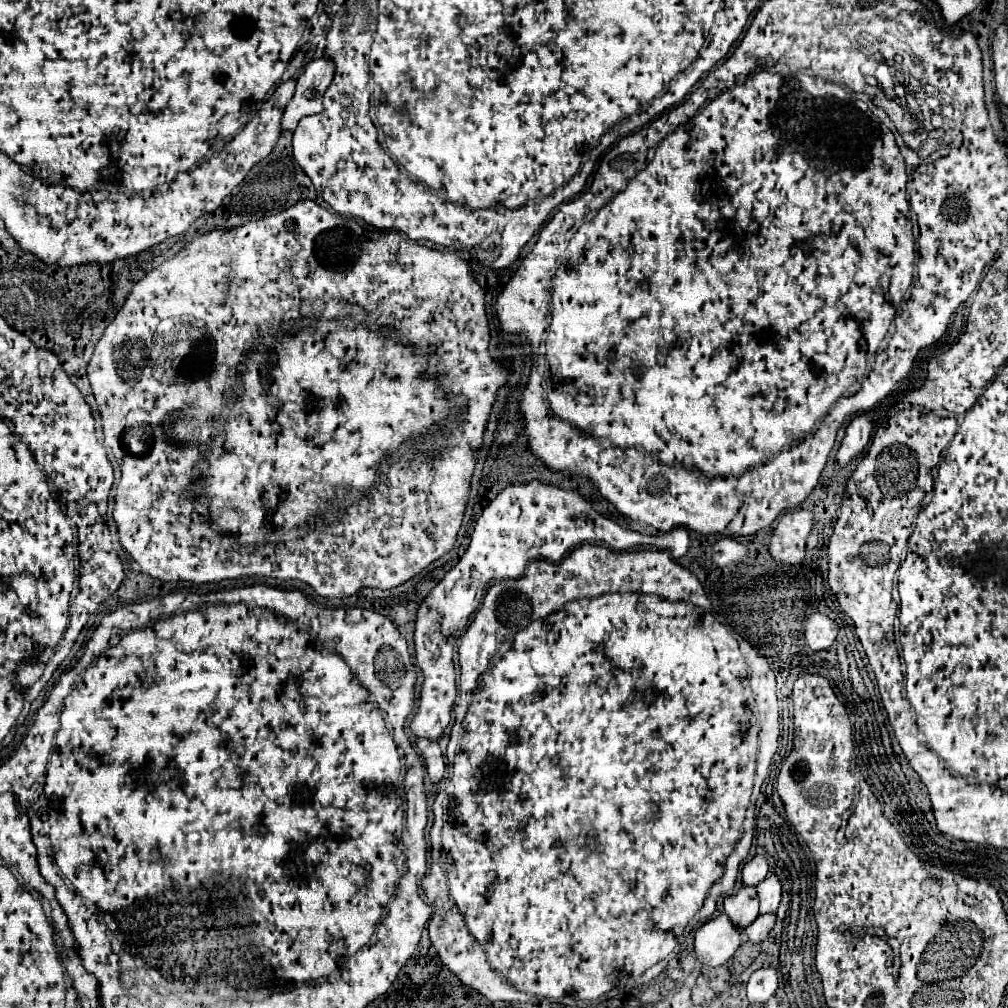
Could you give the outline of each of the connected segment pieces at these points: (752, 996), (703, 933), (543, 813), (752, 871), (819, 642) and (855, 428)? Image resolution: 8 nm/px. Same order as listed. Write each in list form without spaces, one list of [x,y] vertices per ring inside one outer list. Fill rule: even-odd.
[[[772,967],[754,971],[746,985],[750,1005],[764,1005],[776,993],[776,987],[778,987],[778,975]]]
[[[722,913],[716,919],[706,921],[696,931],[694,953],[702,965],[720,967],[734,955],[740,943],[742,943],[742,933]]]
[[[584,543],[558,563],[538,559],[526,567],[522,577],[504,579],[492,585],[474,621],[468,625],[466,633],[462,635],[458,647],[462,673],[460,673],[460,699],[456,703],[456,723],[460,723],[464,715],[466,719],[462,723],[458,753],[452,761],[452,773],[444,789],[446,799],[442,803],[444,825],[441,830],[441,842],[431,843],[432,871],[422,879],[422,886],[428,905],[432,907],[428,931],[438,957],[464,985],[476,989],[489,1001],[526,1001],[524,993],[554,997],[554,999],[562,995],[574,995],[578,999],[598,999],[600,995],[618,987],[620,977],[638,977],[658,961],[666,959],[676,947],[676,941],[682,935],[684,927],[696,913],[698,913],[694,919],[696,923],[704,923],[706,919],[710,919],[710,913],[714,913],[714,909],[700,909],[704,899],[706,905],[708,903],[714,905],[718,897],[732,893],[740,864],[748,855],[756,827],[756,821],[754,823],[748,821],[744,829],[744,819],[754,791],[756,761],[760,751],[758,735],[780,735],[782,725],[791,725],[792,722],[789,718],[787,701],[778,699],[775,672],[768,665],[766,657],[762,657],[750,643],[766,629],[766,619],[758,615],[758,619],[754,619],[754,627],[738,627],[738,631],[734,631],[734,627],[724,627],[706,611],[710,611],[710,601],[706,599],[702,585],[688,569],[674,563],[668,551],[648,551],[648,549],[610,551],[601,545]],[[470,933],[478,939],[478,943],[482,943],[484,951],[488,953],[488,959],[484,953],[480,953],[480,959],[456,959],[456,941],[476,941]]]
[[[754,857],[750,859],[744,867],[742,867],[742,885],[750,885],[756,887],[758,883],[762,883],[762,879],[766,879],[766,875],[770,873],[768,861],[764,857]]]
[[[812,613],[806,621],[804,635],[806,635],[806,643],[810,645],[810,649],[822,651],[834,643],[838,631],[840,631],[840,627],[828,615]]]
[[[862,413],[852,419],[852,423],[846,429],[846,437],[842,439],[842,445],[836,453],[836,465],[846,467],[856,455],[860,455],[870,439],[872,433],[872,421]]]

